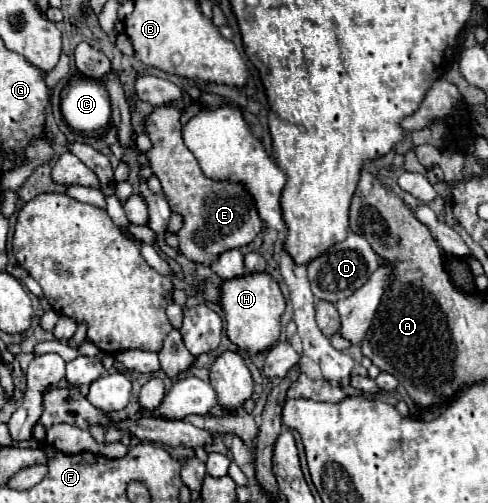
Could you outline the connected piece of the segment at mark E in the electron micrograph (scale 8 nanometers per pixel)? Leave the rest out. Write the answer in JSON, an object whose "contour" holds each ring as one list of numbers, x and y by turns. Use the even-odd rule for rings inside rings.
{"contour":[[160,106,160,108,156,108,148,116,148,120,146,120,146,134,152,140,152,150,148,152,148,158,150,158,150,168,154,170,154,174,158,176,158,180,162,184,162,190,166,194,166,200,168,200,170,208,174,212,178,212,178,214,184,216,184,226,178,232,180,252,188,260,192,260,196,264,210,266,212,262,218,260,218,256,222,252,250,244,262,232,262,220,260,220,260,216,256,212,256,206,254,206,252,196,246,192,244,186,230,184,230,182,220,182,220,180,210,180,210,178,206,178,202,174,202,170,200,170,194,154,186,148,186,144,182,140,180,114,182,112,176,110,176,108,172,108,172,106]]}

